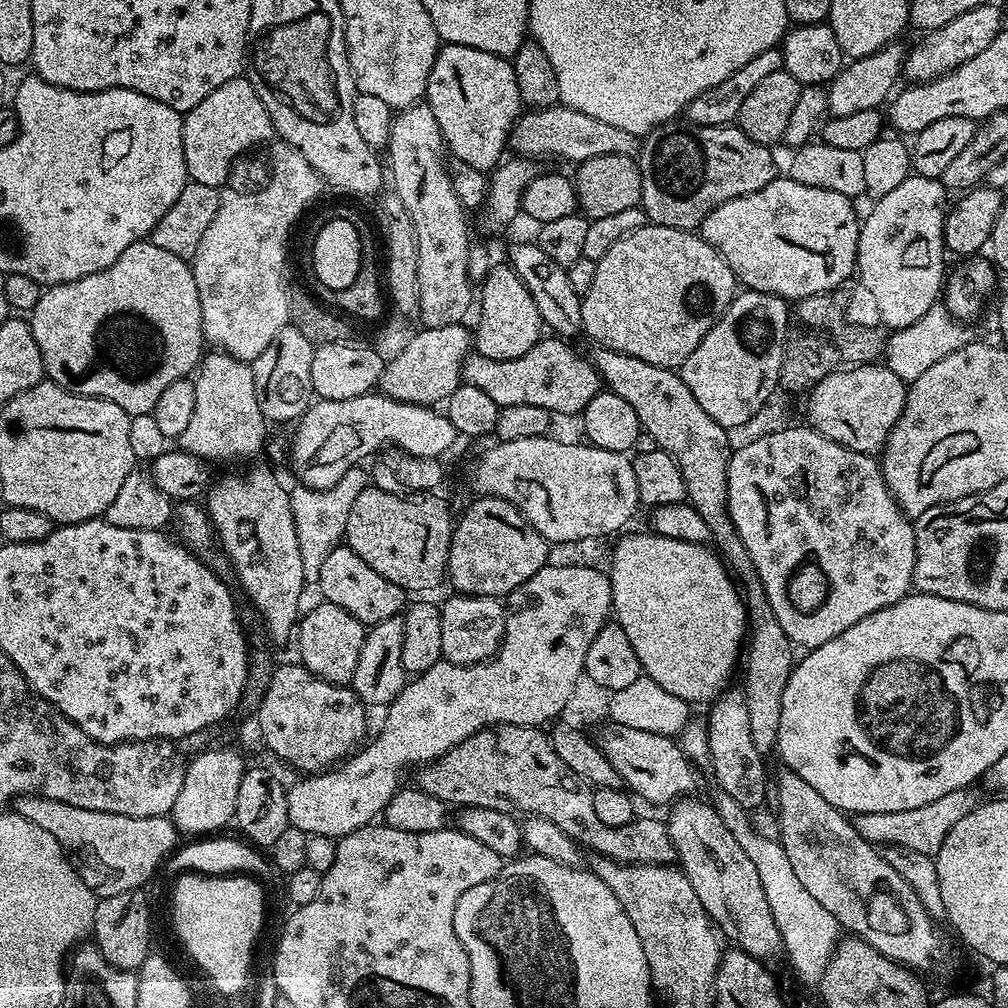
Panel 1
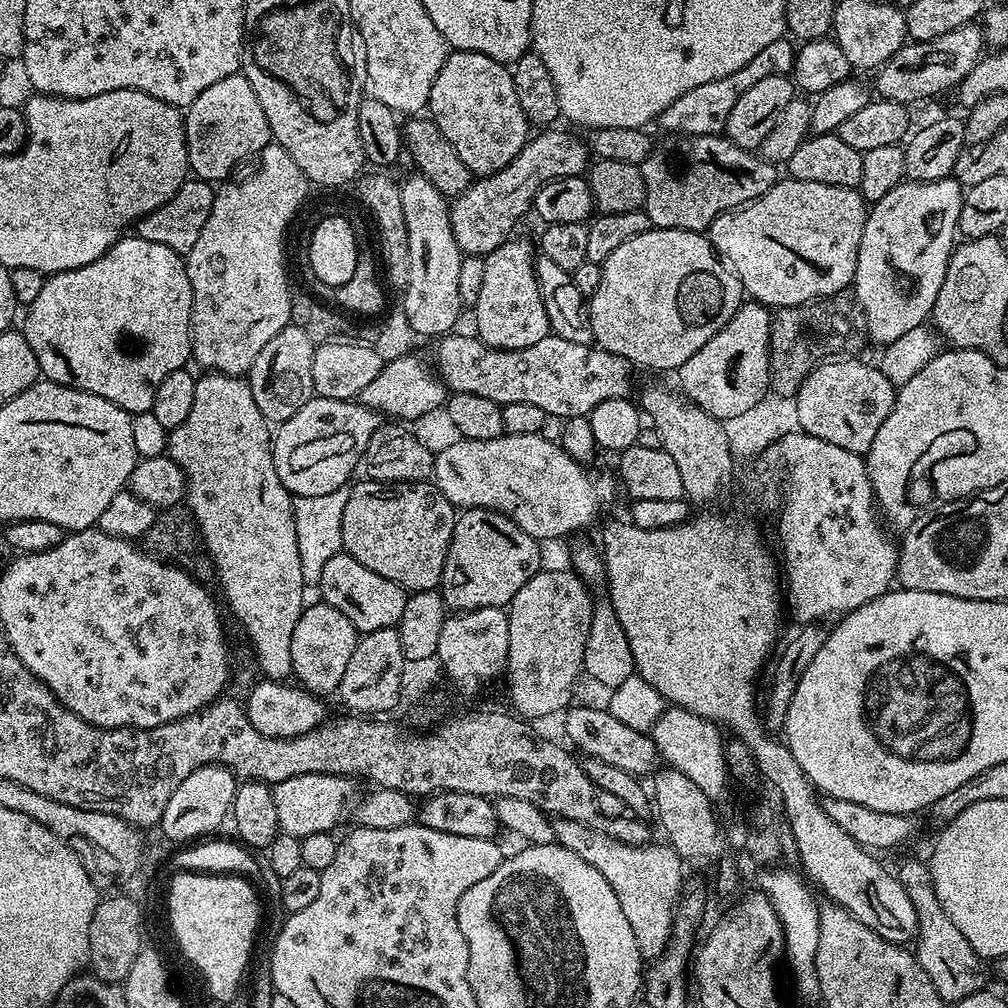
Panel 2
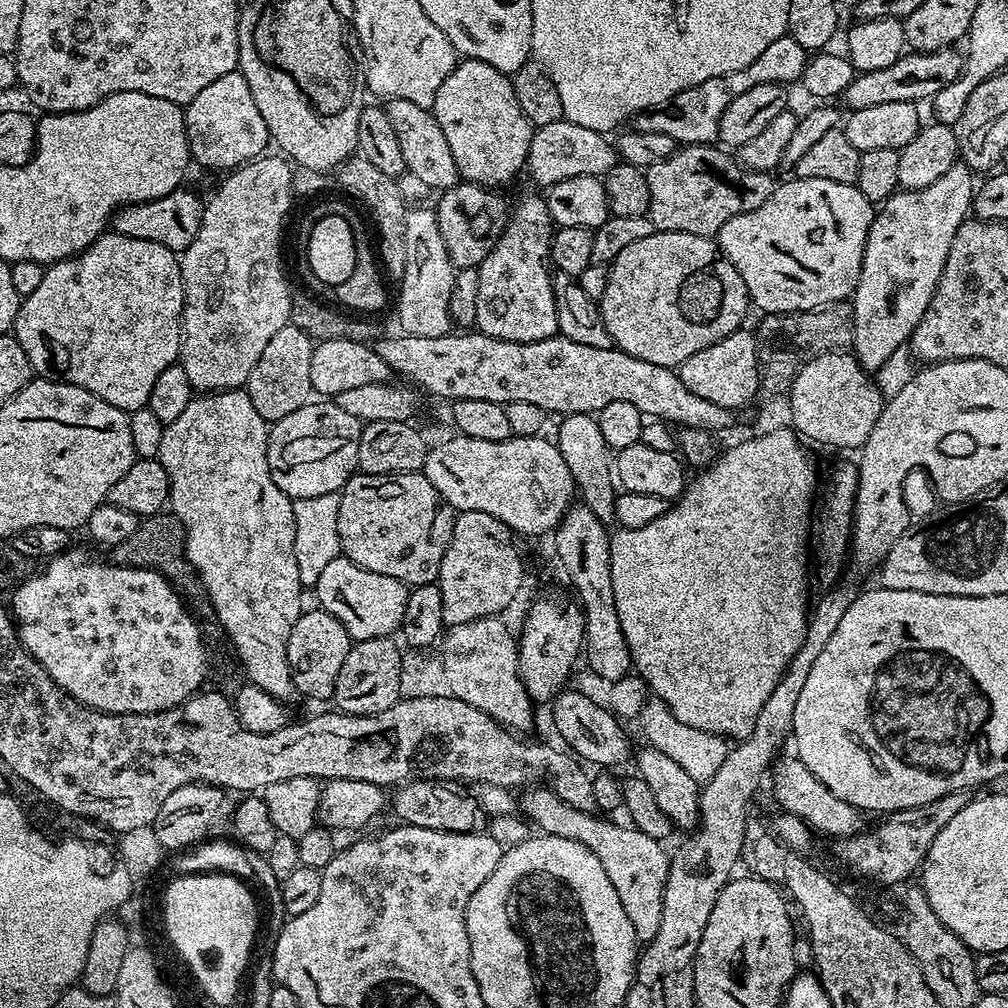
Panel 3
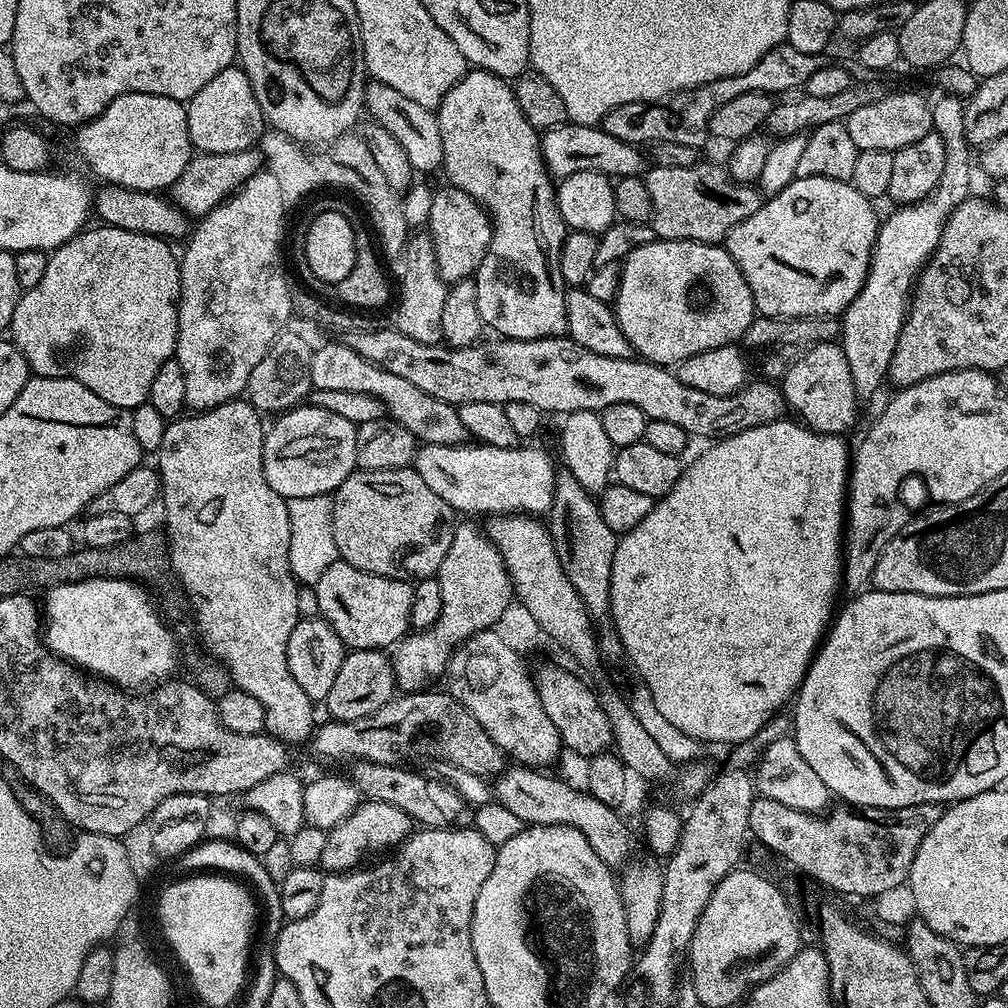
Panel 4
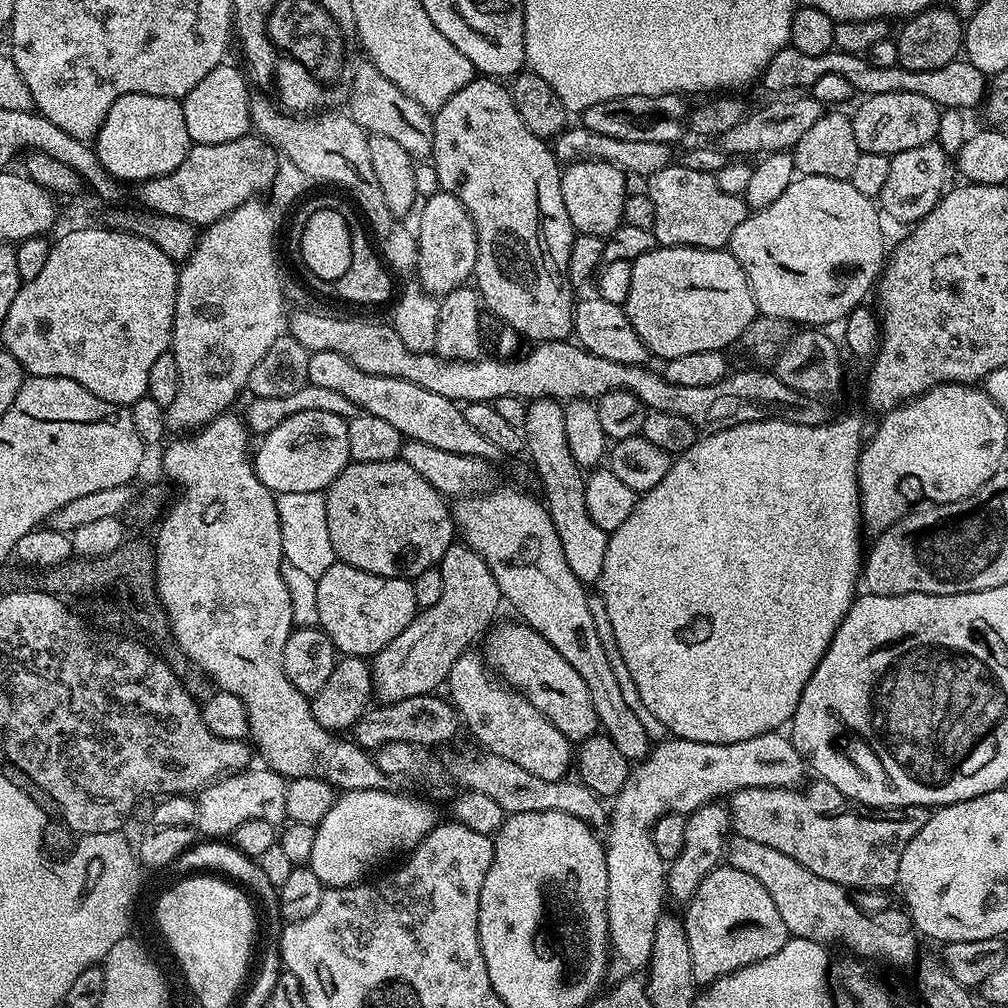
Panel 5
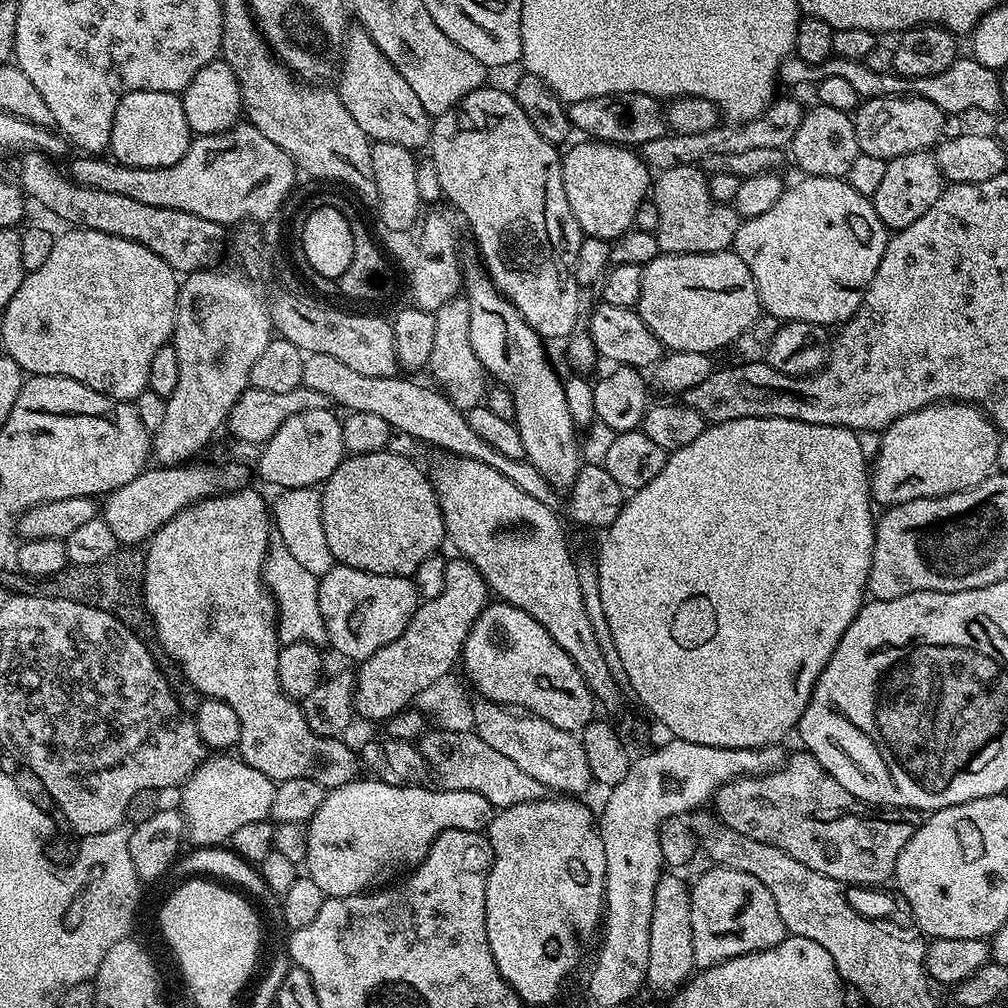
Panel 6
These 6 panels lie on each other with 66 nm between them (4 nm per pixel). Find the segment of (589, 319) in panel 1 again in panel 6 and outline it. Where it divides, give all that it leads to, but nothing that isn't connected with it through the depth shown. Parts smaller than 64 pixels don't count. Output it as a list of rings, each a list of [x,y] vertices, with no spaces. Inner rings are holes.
[[[734,250],[711,252],[710,254],[670,254],[655,256],[643,265],[641,294],[636,303],[642,322],[650,326],[654,338],[658,338],[665,349],[674,352],[707,352],[716,354],[719,348],[727,349],[742,330],[751,327],[762,315],[760,299],[754,278],[738,258]]]

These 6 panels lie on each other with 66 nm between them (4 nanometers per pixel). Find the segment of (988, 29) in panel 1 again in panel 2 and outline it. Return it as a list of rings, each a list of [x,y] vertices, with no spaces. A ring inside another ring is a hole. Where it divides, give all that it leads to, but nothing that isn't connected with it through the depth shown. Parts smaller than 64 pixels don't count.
[[[976,22],[958,26],[958,30],[949,30],[947,34],[941,34],[939,38],[933,40],[905,42],[898,50],[898,54],[894,54],[884,63],[883,68],[875,69],[875,95],[881,100],[893,100],[905,106],[912,106],[915,100],[928,100],[931,96],[940,96],[943,92],[950,91],[951,88],[952,91],[959,89],[962,81],[970,74],[970,70],[974,70],[974,66],[982,59],[986,50],[985,46],[983,30]]]

